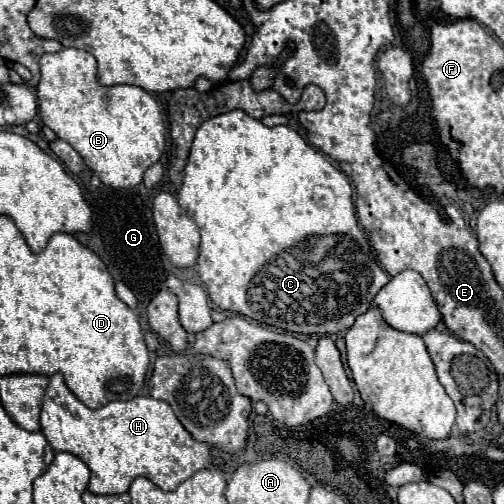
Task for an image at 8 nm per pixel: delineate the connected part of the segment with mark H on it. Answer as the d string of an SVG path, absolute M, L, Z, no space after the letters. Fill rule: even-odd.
M60 373L50 377L40 425L56 453L68 451L88 465L92 471L88 491L96 495L124 493L136 477L150 479L162 491L174 491L200 469L224 465L224 459L212 453L212 445L196 441L184 429L166 401L134 397L130 401L112 401L100 409L88 409L66 387Z

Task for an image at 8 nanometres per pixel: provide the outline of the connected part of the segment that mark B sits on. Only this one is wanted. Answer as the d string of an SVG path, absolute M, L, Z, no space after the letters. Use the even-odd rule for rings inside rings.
M62 49L58 53L46 53L40 57L40 71L42 75L36 87L36 95L42 123L48 125L58 139L68 141L106 187L130 189L142 183L144 171L160 160L166 145L164 115L155 97L136 85L102 87L96 79L96 59L84 49Z

